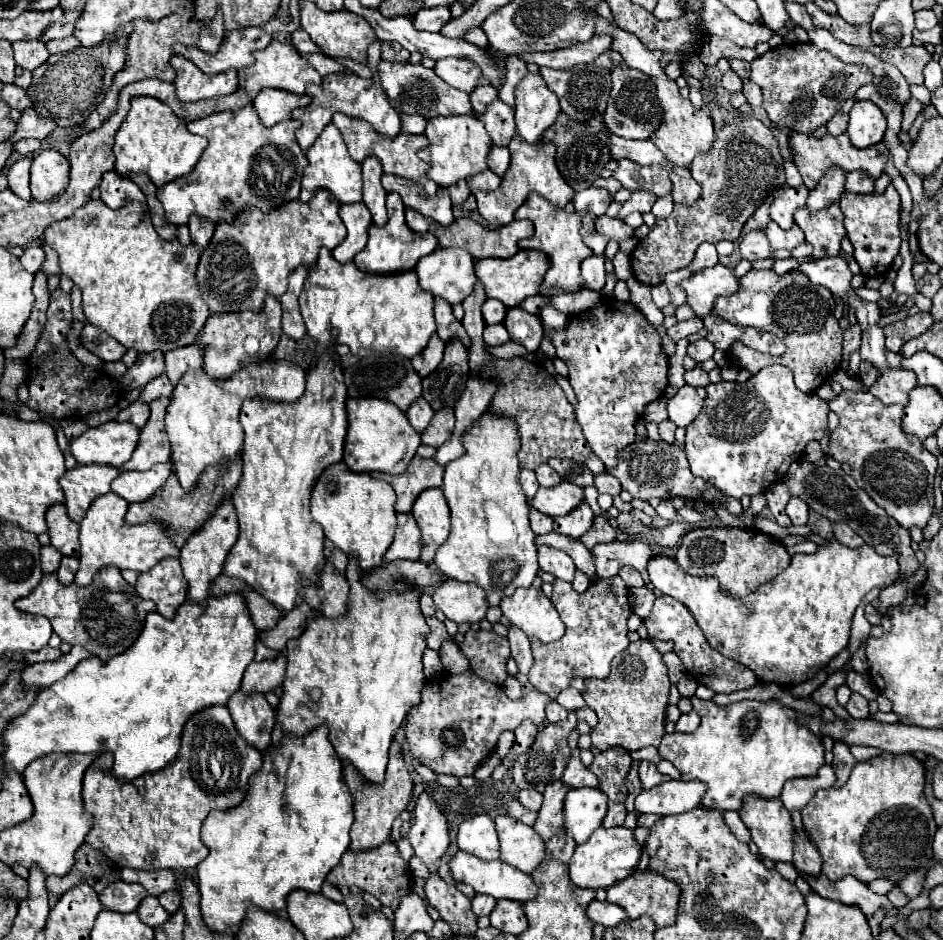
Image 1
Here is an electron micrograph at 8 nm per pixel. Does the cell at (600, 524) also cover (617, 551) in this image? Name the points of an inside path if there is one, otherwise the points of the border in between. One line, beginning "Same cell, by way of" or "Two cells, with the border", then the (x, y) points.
Two cells, with the border (591, 549), (594, 548), (594, 546), (597, 546), (601, 543), (616, 541)

